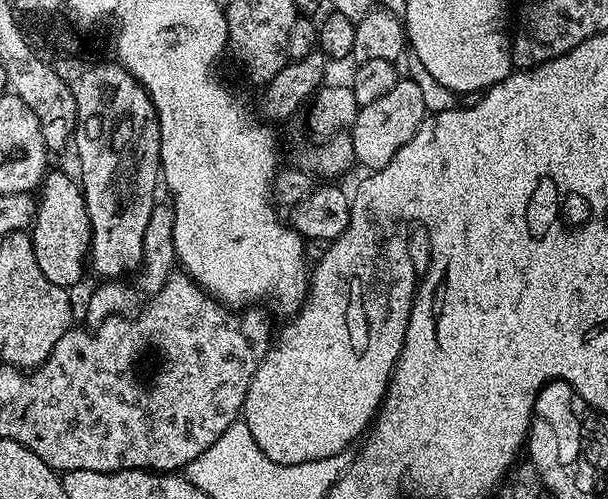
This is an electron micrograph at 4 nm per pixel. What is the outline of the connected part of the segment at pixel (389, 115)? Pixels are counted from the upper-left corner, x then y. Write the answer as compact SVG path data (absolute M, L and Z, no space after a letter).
M401 78L383 98L375 98L375 102L362 104L357 109L357 117L351 125L351 137L353 140L354 156L353 159L358 165L360 163L365 170L376 170L387 166L395 154L419 130L421 124L426 123L427 113L423 102L423 90L411 78Z

